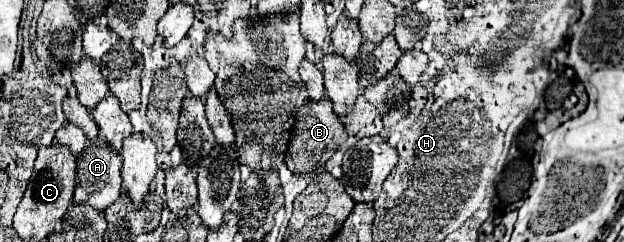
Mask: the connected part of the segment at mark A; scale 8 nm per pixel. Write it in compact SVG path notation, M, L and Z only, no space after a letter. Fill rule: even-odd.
M95 138L85 146L85 150L77 156L77 184L75 184L75 202L89 202L97 206L97 210L105 210L113 204L121 194L121 156L113 150L103 138Z

